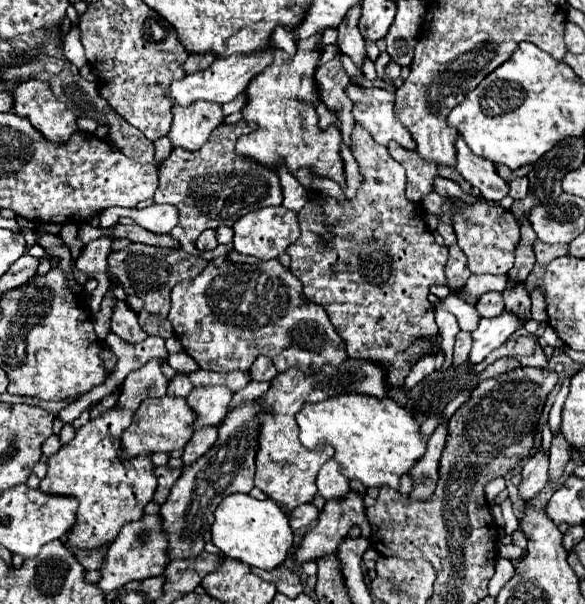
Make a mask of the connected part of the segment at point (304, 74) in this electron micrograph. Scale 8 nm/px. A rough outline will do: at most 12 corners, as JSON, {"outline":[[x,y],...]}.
{"outline":[[322,35],[246,87],[236,153],[346,189],[342,135],[318,127]]}

